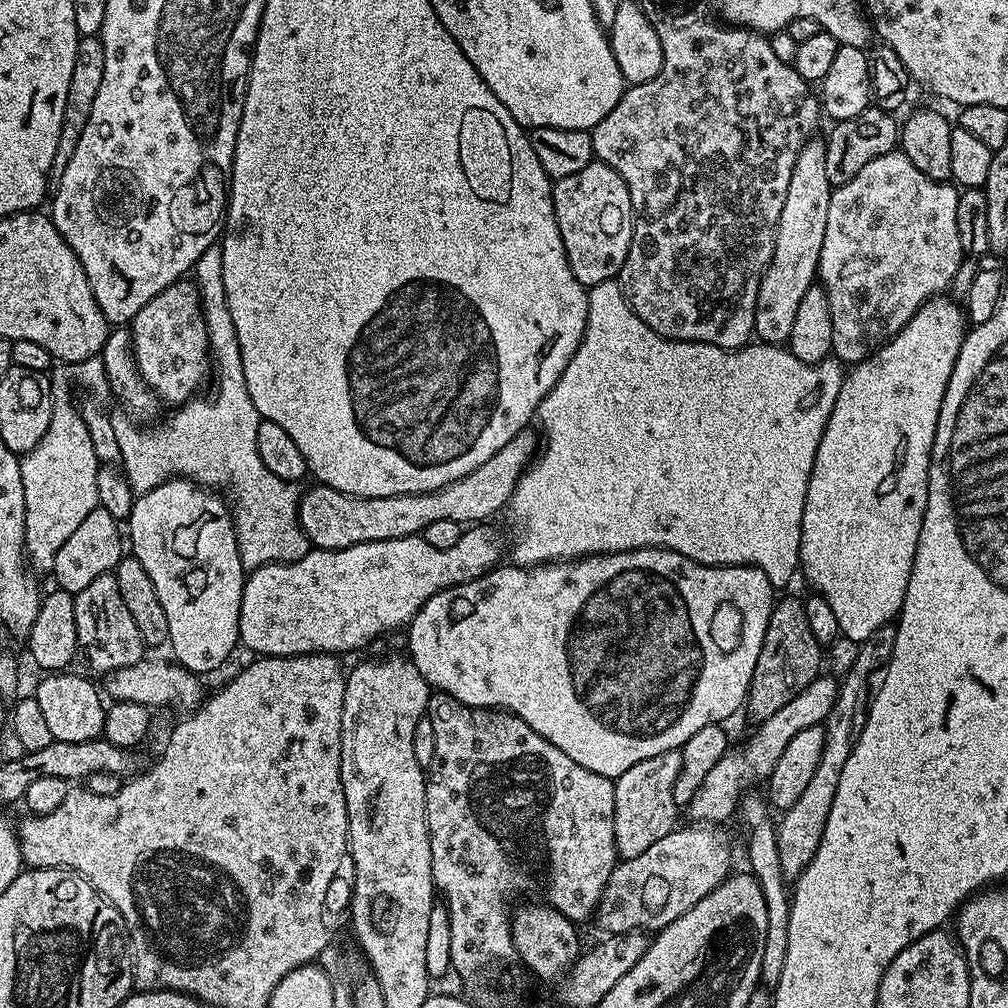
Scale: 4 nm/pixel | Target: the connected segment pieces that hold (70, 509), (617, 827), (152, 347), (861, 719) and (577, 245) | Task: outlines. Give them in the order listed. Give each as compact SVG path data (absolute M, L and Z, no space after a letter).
M92 356L88 360L83 360L77 364L64 364L63 366L57 367L55 371L51 373L50 379L52 382L52 417L50 418L50 426L46 430L46 434L42 436L42 442L38 442L38 446L34 446L34 450L23 453L20 462L20 469L22 470L22 490L26 498L26 534L24 535L24 550L31 567L40 574L43 574L43 572L45 572L45 574L51 573L52 567L54 566L54 558L58 554L58 550L62 550L62 542L66 542L66 538L70 538L70 534L74 534L74 529L82 523L82 518L86 518L86 514L90 514L90 510L94 510L98 507L96 502L98 498L98 486L96 485L98 461L94 454L94 446L90 443L90 433L86 430L86 422L82 422L82 414L80 413L77 401L72 401L72 392L68 387L70 387L71 384L81 384L82 387L89 388L89 390L92 391L89 393L92 394L100 394L96 392L105 391L105 389L108 388L108 379L104 373L104 361L100 356Z
M679 751L654 754L654 758L646 758L638 762L638 766L630 766L626 774L614 780L614 842L616 855L620 860L638 858L649 846L654 846L658 838L666 838L666 834L676 831L678 821L676 812L678 805L674 802L674 782L678 782L678 770L682 770L682 758Z
M191 279L175 280L162 294L154 294L130 325L132 353L141 378L160 397L165 405L187 405L210 376L208 335L200 305L199 287Z
M883 624L878 630L874 630L874 634L870 634L870 638L859 641L858 659L839 681L834 706L823 723L824 745L822 758L818 758L818 770L814 770L806 790L798 794L798 802L783 809L781 816L784 817L781 820L779 817L776 824L778 859L782 862L782 874L789 882L795 882L806 870L806 866L810 866L822 842L822 834L826 830L826 818L830 818L830 806L834 806L834 794L838 794L838 778L842 778L842 770L858 738L862 738L862 726L866 726L872 695L876 692L876 687L883 682L884 671L894 654L895 637L895 627L892 624Z
M593 162L552 186L554 214L574 278L585 286L616 280L632 245L632 203L626 182L610 166Z

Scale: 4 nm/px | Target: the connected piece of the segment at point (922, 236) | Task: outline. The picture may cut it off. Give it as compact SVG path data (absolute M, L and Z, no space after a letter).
M899 150L882 154L882 158L874 158L874 162L866 162L850 182L833 187L818 280L830 302L834 326L832 356L841 365L859 364L894 339L919 308L927 300L941 295L944 287L959 274L960 260L965 259L962 242L958 242L959 197L957 185L926 178L926 174Z

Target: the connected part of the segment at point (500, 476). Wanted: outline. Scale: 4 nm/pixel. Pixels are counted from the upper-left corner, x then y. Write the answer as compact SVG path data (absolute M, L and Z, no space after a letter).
M525 430L514 434L494 458L486 458L478 470L470 470L462 478L444 488L418 494L398 494L386 498L362 498L342 494L342 490L317 483L300 497L300 525L312 548L342 550L362 542L382 542L390 538L406 538L423 533L426 526L450 518L461 526L475 526L491 521L495 512L503 513L522 474L538 455L538 436Z

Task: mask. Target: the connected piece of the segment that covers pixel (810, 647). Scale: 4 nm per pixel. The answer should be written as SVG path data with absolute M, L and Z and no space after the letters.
M792 596L785 600L777 599L772 606L770 622L762 638L762 650L748 687L746 712L756 722L770 718L770 714L778 714L778 710L782 710L790 698L798 698L798 694L802 694L802 690L806 690L806 686L814 682L821 672L822 645L814 638L810 622L806 622L804 600L795 600Z

